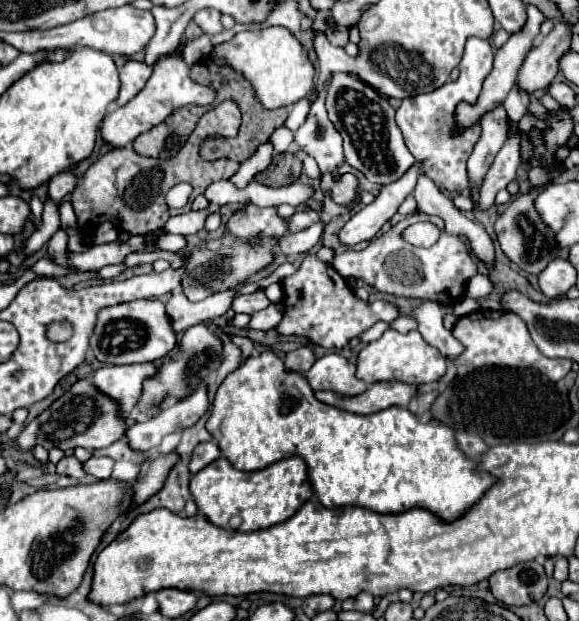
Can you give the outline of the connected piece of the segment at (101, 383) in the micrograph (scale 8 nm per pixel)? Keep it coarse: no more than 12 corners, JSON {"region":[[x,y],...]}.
{"region":[[151,364],[103,366],[93,386],[129,420]]}

